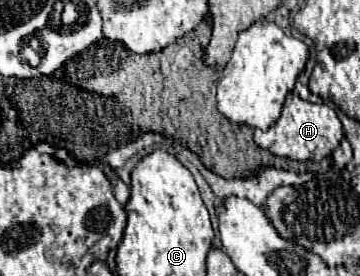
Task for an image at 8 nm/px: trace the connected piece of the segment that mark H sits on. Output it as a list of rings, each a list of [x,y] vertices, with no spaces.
[[[290,92],[286,96],[282,116],[268,130],[254,130],[254,142],[260,148],[266,148],[278,156],[286,156],[292,160],[314,160],[320,162],[324,156],[330,156],[332,150],[342,140],[342,124],[336,116],[336,110],[326,104],[312,104],[302,100],[298,94]]]

